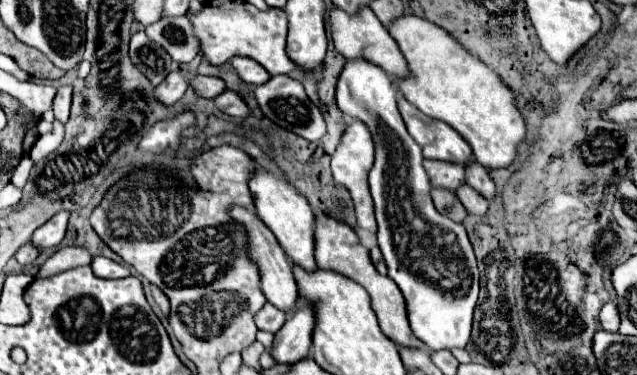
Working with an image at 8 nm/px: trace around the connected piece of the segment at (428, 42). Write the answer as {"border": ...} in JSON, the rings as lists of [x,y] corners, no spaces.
{"border":[[[398,16],[388,26],[410,70],[410,78],[396,80],[402,96],[430,118],[450,124],[472,148],[486,168],[504,168],[516,158],[516,148],[526,136],[526,124],[514,104],[514,94],[484,62],[472,58],[440,26],[418,18]]]}

